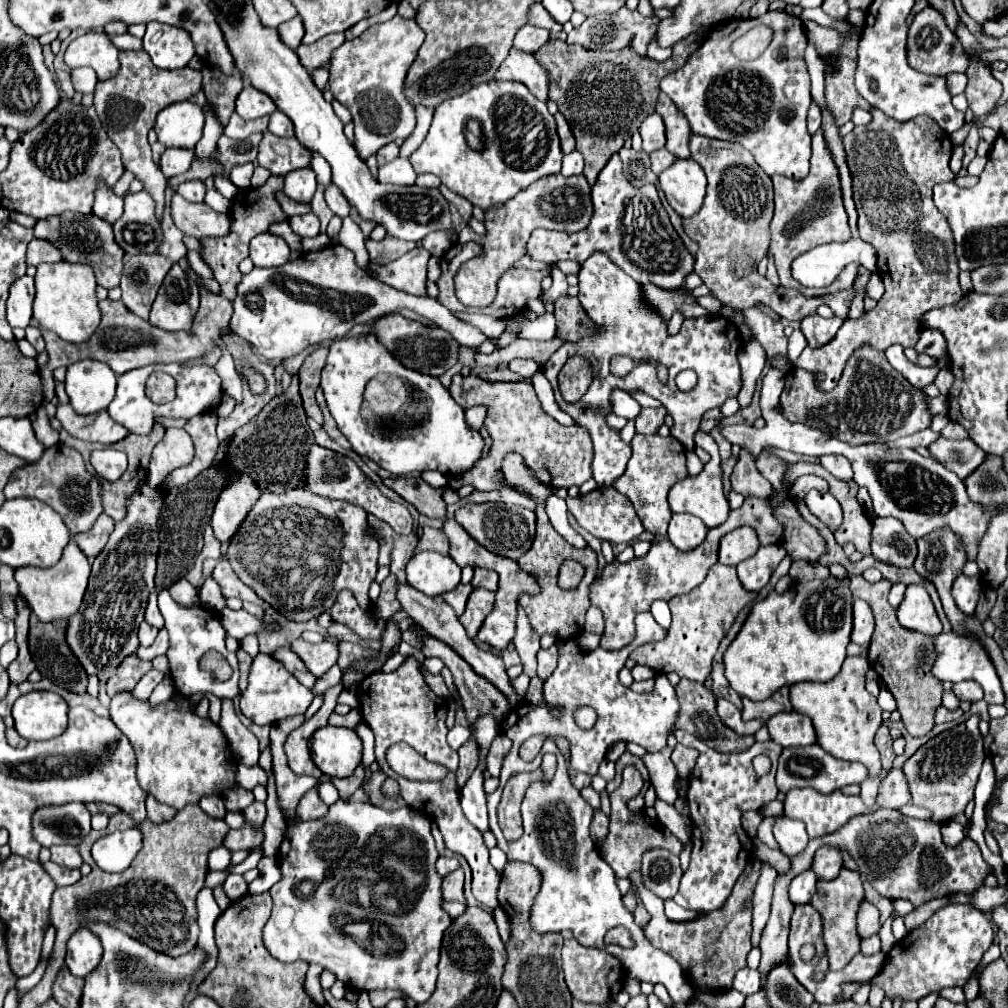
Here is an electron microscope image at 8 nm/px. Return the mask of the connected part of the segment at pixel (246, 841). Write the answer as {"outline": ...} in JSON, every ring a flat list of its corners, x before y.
{"outline":[[244,823,242,829,232,829,226,839,224,839,224,847,228,847,230,851,240,851,240,849,256,849,260,847,264,841,264,831,262,829,254,829,252,825]]}

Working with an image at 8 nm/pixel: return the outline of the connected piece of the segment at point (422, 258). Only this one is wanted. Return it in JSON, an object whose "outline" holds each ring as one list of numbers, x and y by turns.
{"outline":[[416,247,402,255,396,261,386,265,376,265,370,261,366,273,382,283,388,283,396,291,404,291,408,295,426,295,426,263,430,253,424,247]]}

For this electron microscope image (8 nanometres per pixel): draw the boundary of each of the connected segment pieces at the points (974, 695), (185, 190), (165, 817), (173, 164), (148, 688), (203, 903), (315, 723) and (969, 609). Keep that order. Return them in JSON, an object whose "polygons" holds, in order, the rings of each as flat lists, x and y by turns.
{"polygons":[[[972,680,954,683,952,691,956,693,956,697,958,697,960,701,970,701,970,703,974,703,974,701,980,701,980,699,982,699,982,687]],[[186,181,176,189,176,193,180,193,190,203,202,203,206,195,206,187,202,181]],[[148,795,148,799,146,799,146,811,148,811,148,819,154,823,170,821,178,813,172,807,164,807,162,803,156,803,156,799,152,799,152,795]],[[170,147,160,157,160,169,166,175,166,179,186,173,194,161,194,151,184,151,178,147]],[[156,669,148,671,148,673,146,673,146,675,144,675,144,677,138,681,138,685,132,689,134,699,146,701,146,699,152,695,154,687,156,687,158,683,162,683,162,679,164,679,164,673,162,673,162,671,156,671]],[[203,887,202,891,198,893,196,903,198,903,198,925,200,925,200,939,198,939,198,943,200,943,200,947,204,947,210,955,208,955,208,959,204,961,204,963,206,963,204,969,198,973,196,985,192,987,192,991,190,991,188,999,186,999,186,1005,198,995,198,985,200,985,200,981,214,969,214,965,216,965,216,955,218,955,218,949,216,949,216,945,214,945,214,923,216,923,222,911,215,901,213,890,208,887]],[[342,685,330,687,324,693,324,705,320,707,320,711,314,717,306,719,306,723,302,723,300,729,296,729,296,731,292,731,292,735,288,735,288,741,286,741,284,749,286,749,286,755,288,755,288,765,296,775,312,775,312,777,322,775,322,771,314,765,314,761,310,757,308,741,310,741,310,737,316,729,326,725,330,713,336,707,336,699,338,699,340,691,342,691]],[[958,575,952,583,952,597,958,605,958,609,966,615,974,615,978,597,980,597,982,581,980,577,968,577,968,575]]]}

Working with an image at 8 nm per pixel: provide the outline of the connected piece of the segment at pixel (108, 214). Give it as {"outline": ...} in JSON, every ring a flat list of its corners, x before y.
{"outline":[[104,183,98,185,96,189,96,201,94,201,94,211,96,217,108,221,110,225,116,223,116,219,120,219,122,215,122,199,114,195,112,189,108,189]]}

